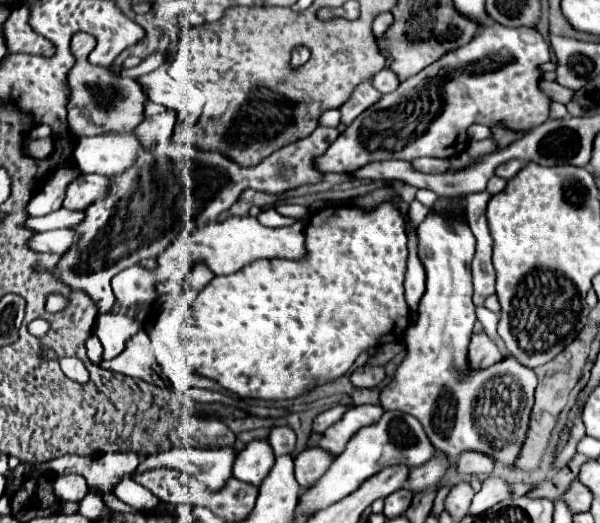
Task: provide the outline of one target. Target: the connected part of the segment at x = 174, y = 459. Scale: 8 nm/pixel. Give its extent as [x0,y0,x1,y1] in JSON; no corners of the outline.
[132,447,236,489]

